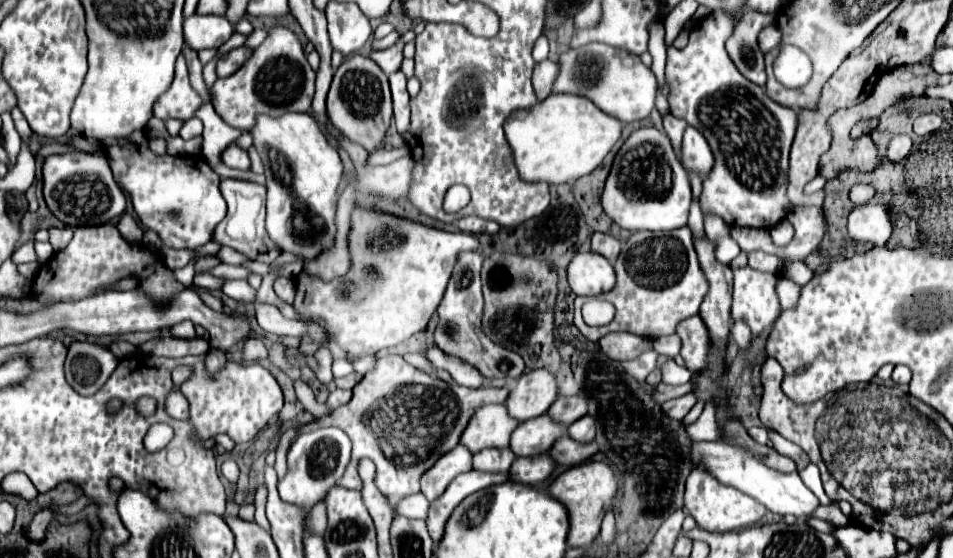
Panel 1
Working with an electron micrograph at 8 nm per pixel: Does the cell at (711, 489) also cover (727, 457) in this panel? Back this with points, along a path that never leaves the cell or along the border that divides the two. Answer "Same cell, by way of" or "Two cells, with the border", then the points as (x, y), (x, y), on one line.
Two cells, with the border (693, 470), (702, 468), (704, 471), (710, 472), (720, 483), (731, 485), (759, 501), (764, 507), (767, 507), (769, 513)

